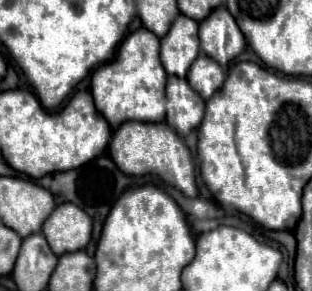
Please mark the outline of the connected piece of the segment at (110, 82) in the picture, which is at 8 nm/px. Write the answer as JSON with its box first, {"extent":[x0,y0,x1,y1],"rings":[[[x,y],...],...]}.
{"extent":[90,29,166,129],"rings":[[[136,29],[122,41],[118,53],[106,65],[100,65],[92,73],[90,91],[96,103],[96,109],[106,117],[106,121],[116,129],[122,121],[164,121],[164,87],[166,71],[162,69],[158,57],[160,39],[148,29]]]}

